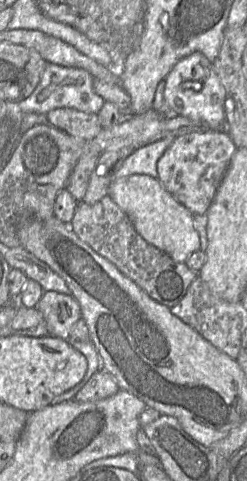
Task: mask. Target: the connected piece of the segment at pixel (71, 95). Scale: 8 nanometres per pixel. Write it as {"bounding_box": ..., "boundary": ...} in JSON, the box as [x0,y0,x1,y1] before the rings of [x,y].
{"bounding_box":[18,63,105,114],"boundary":[[[47,63],[34,92],[18,102],[24,113],[46,114],[56,108],[72,108],[98,114],[105,100],[94,91],[94,77],[84,69]]]}

